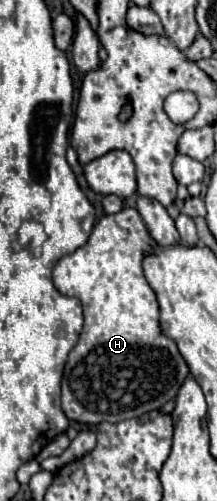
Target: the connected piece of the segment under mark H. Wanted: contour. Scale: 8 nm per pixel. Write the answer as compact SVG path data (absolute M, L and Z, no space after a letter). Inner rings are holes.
M122 208L116 214L104 216L92 230L88 242L72 254L66 254L54 266L54 286L64 296L76 296L84 308L84 328L80 340L68 356L62 378L62 410L68 420L84 426L100 422L118 424L128 418L138 418L158 410L168 400L174 400L178 388L188 376L188 366L172 338L164 336L158 326L158 300L142 272L142 254L152 244L150 234L136 208Z

